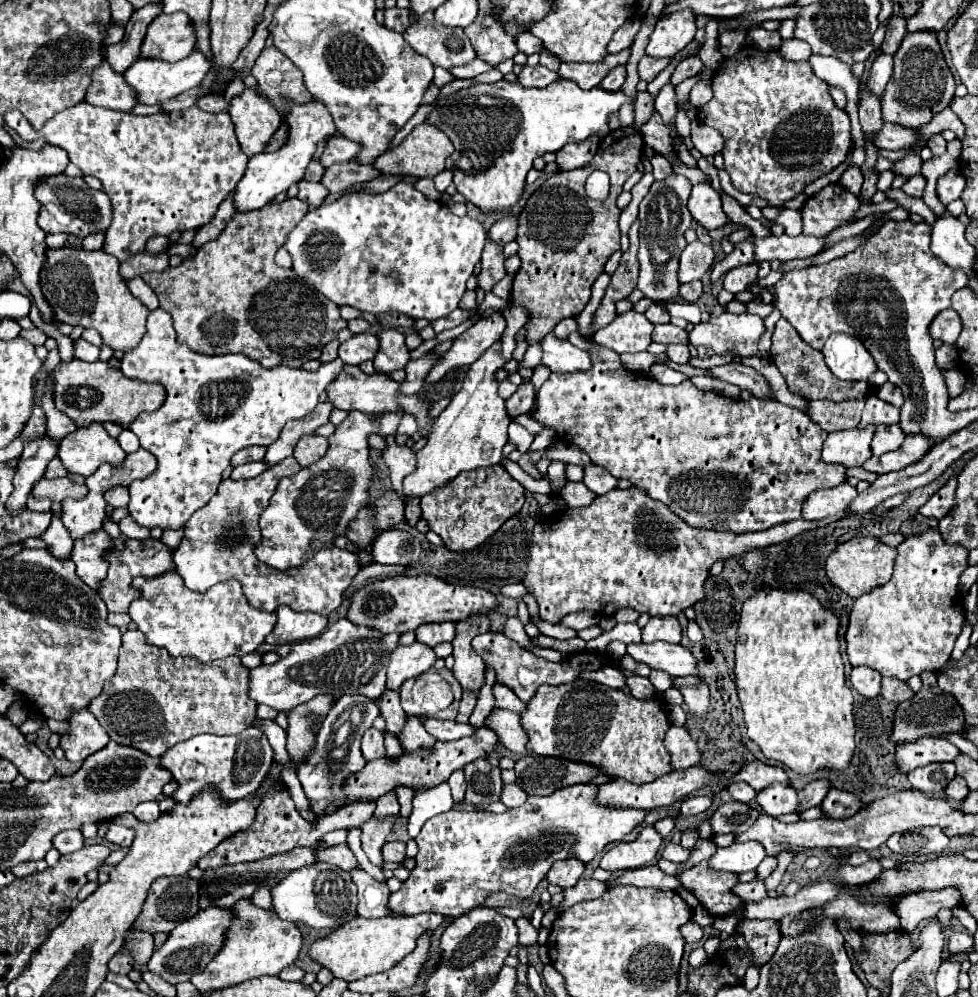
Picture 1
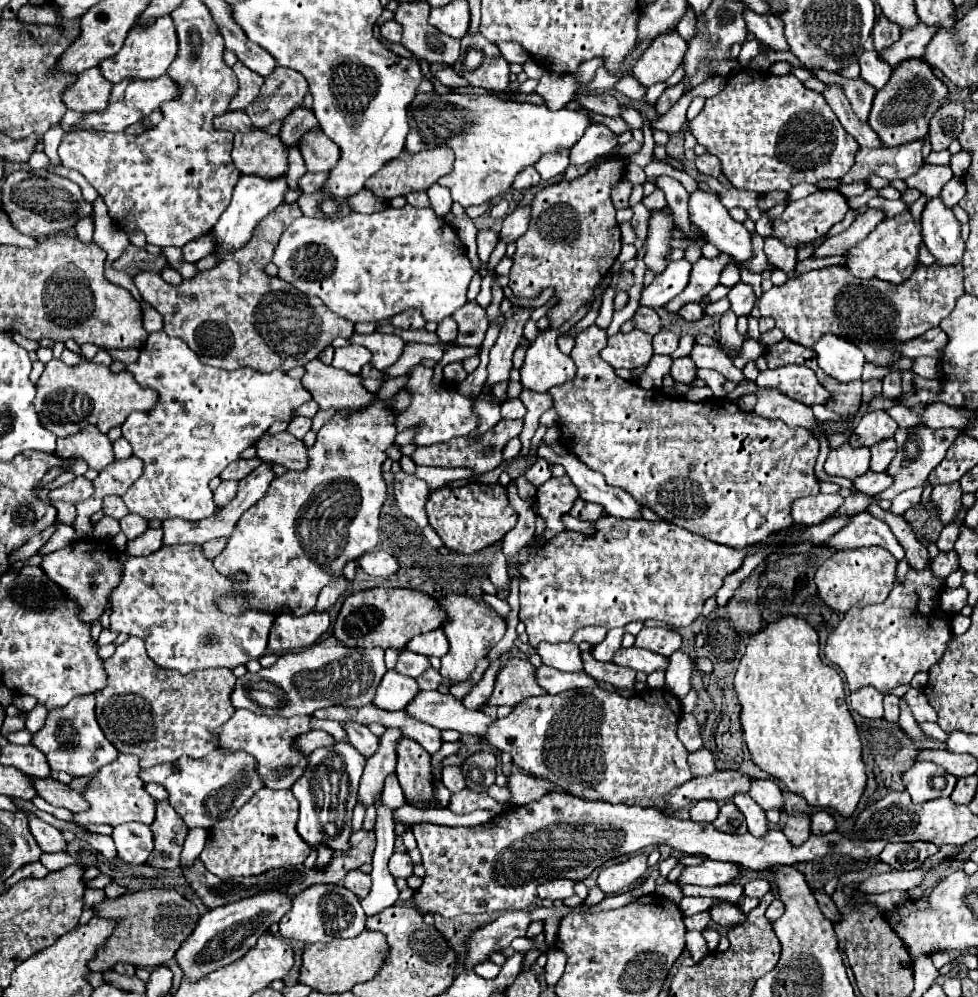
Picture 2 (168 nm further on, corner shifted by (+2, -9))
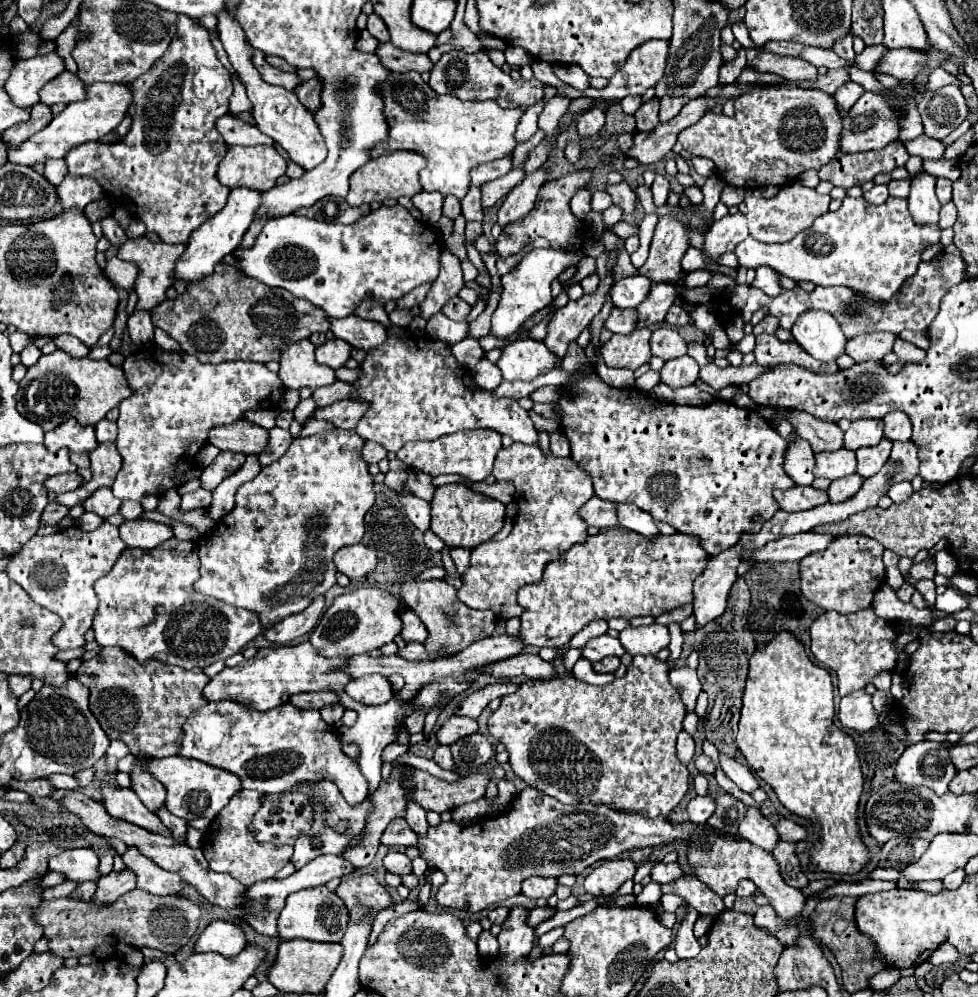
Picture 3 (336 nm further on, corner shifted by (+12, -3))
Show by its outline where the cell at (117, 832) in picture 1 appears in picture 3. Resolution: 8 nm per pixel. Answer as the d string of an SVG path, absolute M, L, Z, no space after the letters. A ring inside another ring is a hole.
M134 845L126 849L122 859L130 869L136 869L138 887L148 889L150 893L174 895L174 893L180 893L180 889L186 885L180 877L176 877L176 873L168 873L156 863L152 863L150 859L146 859Z

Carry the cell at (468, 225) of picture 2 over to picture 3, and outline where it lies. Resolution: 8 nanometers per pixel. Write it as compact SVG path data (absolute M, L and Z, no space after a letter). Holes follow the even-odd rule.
M446 197L446 199L444 199L442 213L444 213L444 217L448 217L448 219L454 221L454 219L460 215L460 201L458 201L456 197Z

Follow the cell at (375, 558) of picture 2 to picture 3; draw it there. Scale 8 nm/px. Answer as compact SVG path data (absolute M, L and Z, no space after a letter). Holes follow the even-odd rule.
M358 543L358 545L352 545L352 547L340 549L340 553L336 553L334 563L336 563L336 569L340 573L348 575L350 579L360 579L376 567L378 559L376 559L374 549Z

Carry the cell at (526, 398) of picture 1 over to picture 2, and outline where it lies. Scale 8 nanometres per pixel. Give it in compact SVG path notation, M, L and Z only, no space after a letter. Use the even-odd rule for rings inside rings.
M502 419L496 427L486 431L482 437L458 437L450 439L450 443L436 443L434 447L418 447L410 459L416 461L416 465L432 465L432 467L464 467L472 469L474 473L488 473L496 469L504 459L502 459L502 449L504 445L518 437L522 431L522 421L512 421L512 419Z

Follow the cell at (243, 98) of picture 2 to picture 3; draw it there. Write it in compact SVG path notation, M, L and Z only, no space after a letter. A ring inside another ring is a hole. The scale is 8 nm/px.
M238 73L232 75L232 83L234 83L234 93L230 97L230 113L242 113L242 111L252 111L252 103L246 97L246 87L240 81Z

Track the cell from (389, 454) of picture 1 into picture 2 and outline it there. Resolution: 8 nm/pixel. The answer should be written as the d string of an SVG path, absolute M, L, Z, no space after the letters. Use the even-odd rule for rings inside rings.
M398 471L394 475L396 483L394 483L394 495L396 495L396 501L398 501L398 507L400 511L414 519L420 527L426 527L428 525L428 517L426 517L426 499L430 495L430 489L428 485L418 479L416 475L408 475L404 471Z

